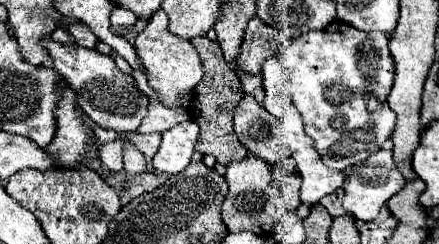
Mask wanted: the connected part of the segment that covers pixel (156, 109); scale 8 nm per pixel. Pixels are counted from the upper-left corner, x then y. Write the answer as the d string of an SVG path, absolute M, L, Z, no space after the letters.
M151 100L149 102L149 114L147 118L143 120L143 124L139 126L139 132L143 134L149 134L149 132L165 132L169 128L173 128L175 124L187 120L187 114L185 110L169 110L167 106L163 106L161 102L157 100Z

